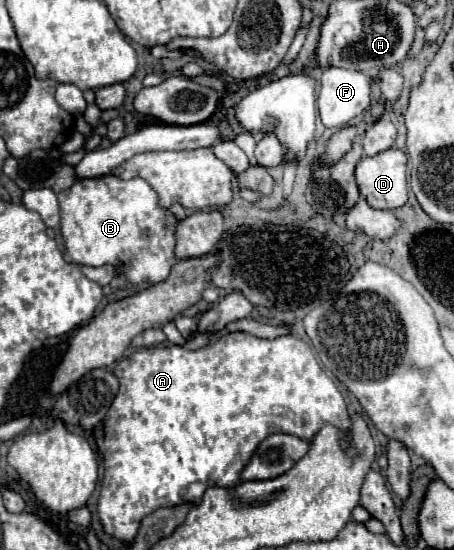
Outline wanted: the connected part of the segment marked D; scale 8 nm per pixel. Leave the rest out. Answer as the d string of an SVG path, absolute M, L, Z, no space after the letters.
M388 148L356 166L356 184L362 198L378 210L396 210L408 200L406 154Z

